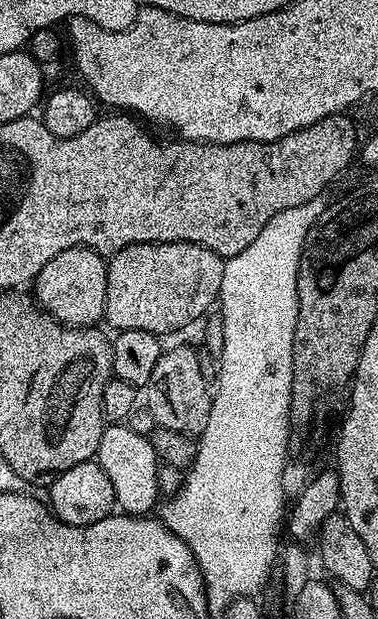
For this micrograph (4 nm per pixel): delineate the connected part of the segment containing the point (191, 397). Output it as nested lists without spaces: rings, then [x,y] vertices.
[[[188,347],[163,350],[154,365],[151,380],[144,389],[145,404],[151,411],[157,426],[198,437],[204,431],[212,408],[210,387],[197,355]]]

